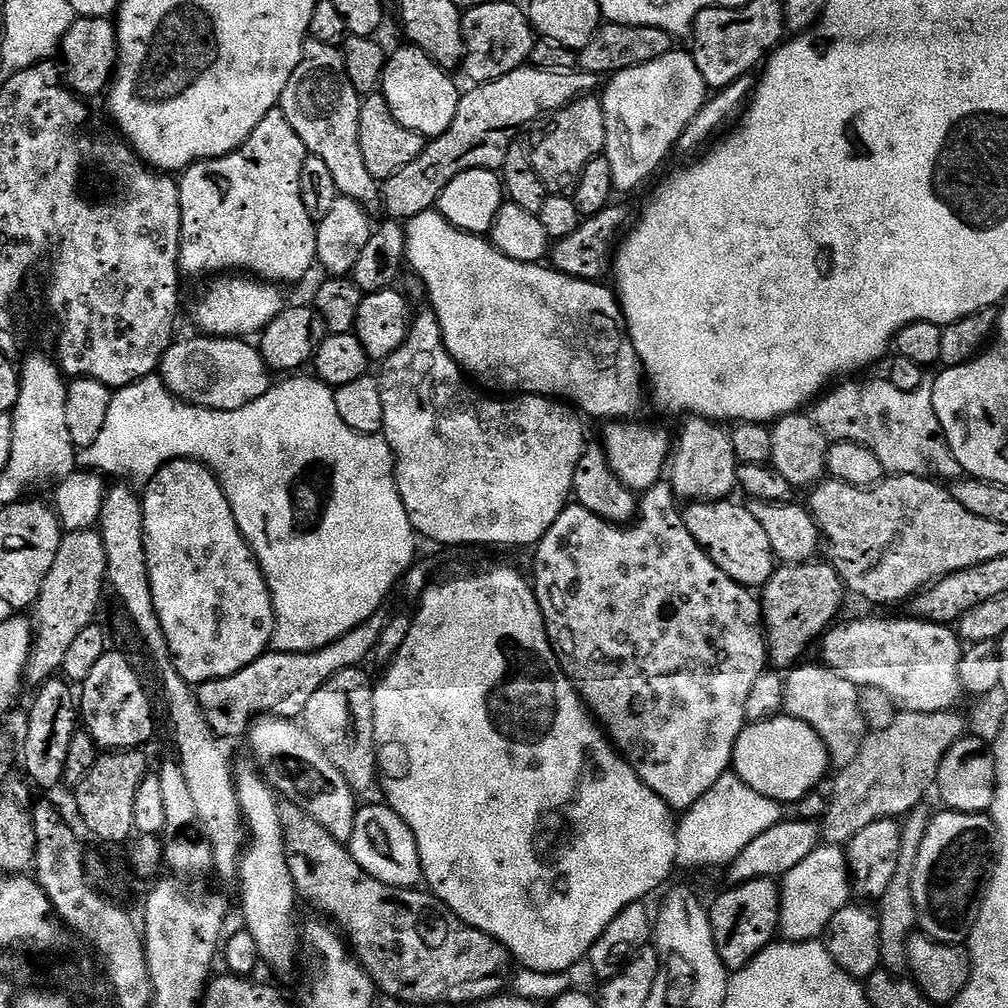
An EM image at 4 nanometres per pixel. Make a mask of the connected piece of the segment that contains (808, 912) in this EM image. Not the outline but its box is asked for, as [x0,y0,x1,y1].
[779,846,850,944]

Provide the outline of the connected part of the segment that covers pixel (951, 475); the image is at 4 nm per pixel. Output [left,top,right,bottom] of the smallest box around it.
[811,378,962,482]

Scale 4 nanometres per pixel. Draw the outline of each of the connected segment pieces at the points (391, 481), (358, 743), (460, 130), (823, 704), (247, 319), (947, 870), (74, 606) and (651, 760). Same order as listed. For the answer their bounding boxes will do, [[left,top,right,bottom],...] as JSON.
[[76,374,418,654],[302,667,378,794],[382,66,598,222],[783,662,869,769],[196,274,286,337],[912,810,997,946],[26,531,106,686],[534,482,766,814]]

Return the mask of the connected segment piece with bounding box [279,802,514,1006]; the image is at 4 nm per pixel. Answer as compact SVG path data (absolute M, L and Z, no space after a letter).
M284 802L279 805L279 809L290 875L296 887L297 897L301 901L309 900L314 907L320 908L321 913L319 912L319 915L327 918L339 929L345 941L350 945L352 955L364 967L366 974L375 982L377 989L383 995L385 992L386 995L393 996L394 999L401 1000L404 1004L472 1004L472 1006L476 1006L479 1005L480 1001L491 1000L493 996L501 995L507 989L504 987L508 984L508 975L511 974L512 968L514 969L514 961L509 956L508 951L498 941L493 940L491 936L487 936L482 930L471 928L464 920L459 920L439 898L432 895L431 891L423 890L424 892L420 892L421 890L416 888L386 886L382 882L378 882L370 874L366 874L366 870L362 870L362 866L358 866L358 862L354 862L354 858L347 847L337 842L329 832L322 830L322 826L318 826L318 822L314 822L314 818L310 818L310 814L302 811L297 804Z

